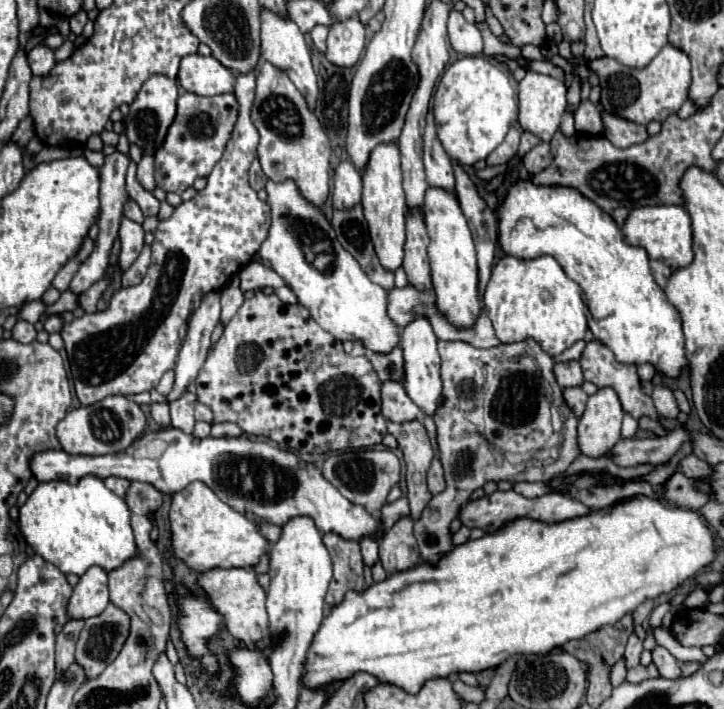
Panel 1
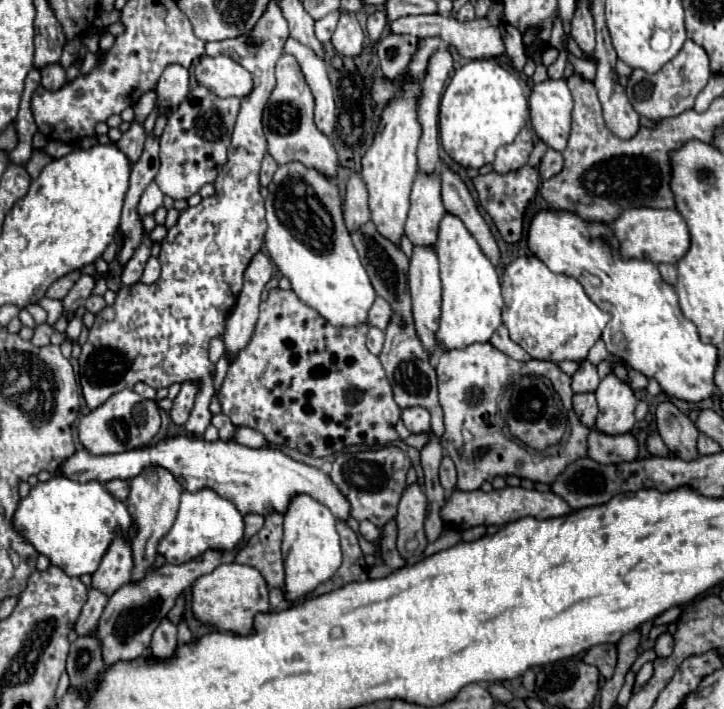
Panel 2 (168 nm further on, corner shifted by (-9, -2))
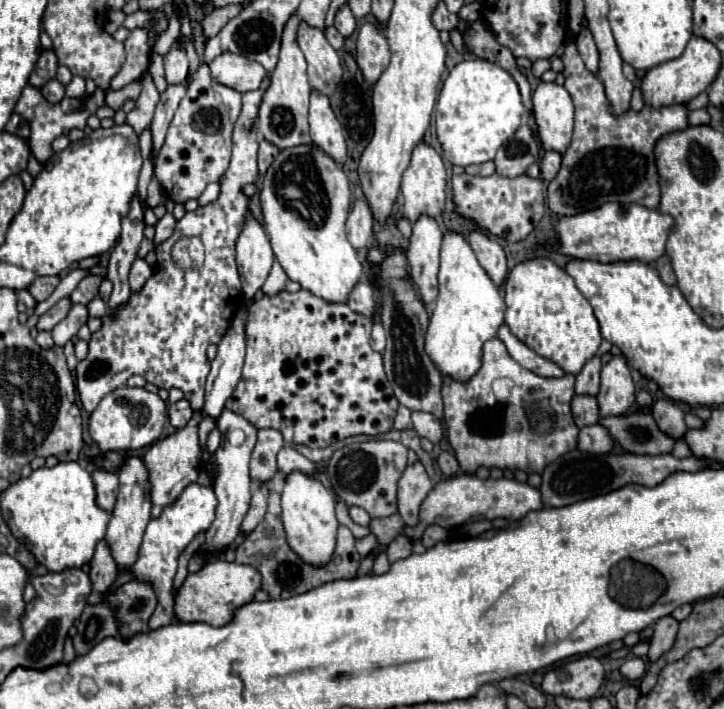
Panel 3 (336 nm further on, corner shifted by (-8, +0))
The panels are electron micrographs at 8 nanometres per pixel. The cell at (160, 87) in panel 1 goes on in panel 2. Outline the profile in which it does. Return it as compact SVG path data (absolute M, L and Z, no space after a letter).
M169 64L157 82L159 110L177 108L189 94L189 70L179 64Z

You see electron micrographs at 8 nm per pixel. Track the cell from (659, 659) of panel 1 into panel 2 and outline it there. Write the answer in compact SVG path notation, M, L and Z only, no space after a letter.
M663 632L655 642L655 654L657 656L671 656L673 652L673 636L669 632Z

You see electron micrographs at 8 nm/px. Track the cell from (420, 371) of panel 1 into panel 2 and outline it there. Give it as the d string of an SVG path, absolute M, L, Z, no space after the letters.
M413 246L411 262L409 262L409 290L413 298L413 318L417 334L423 342L423 346L431 352L437 348L435 332L439 326L439 314L441 314L441 280L439 280L439 260L433 246Z

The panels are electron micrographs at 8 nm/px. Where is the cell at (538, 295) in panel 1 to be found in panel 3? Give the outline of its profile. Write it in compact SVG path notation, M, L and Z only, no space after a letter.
M532 258L516 264L504 282L504 322L512 334L536 354L556 362L568 374L578 374L596 354L602 336L590 302L578 292L574 280L548 258Z

